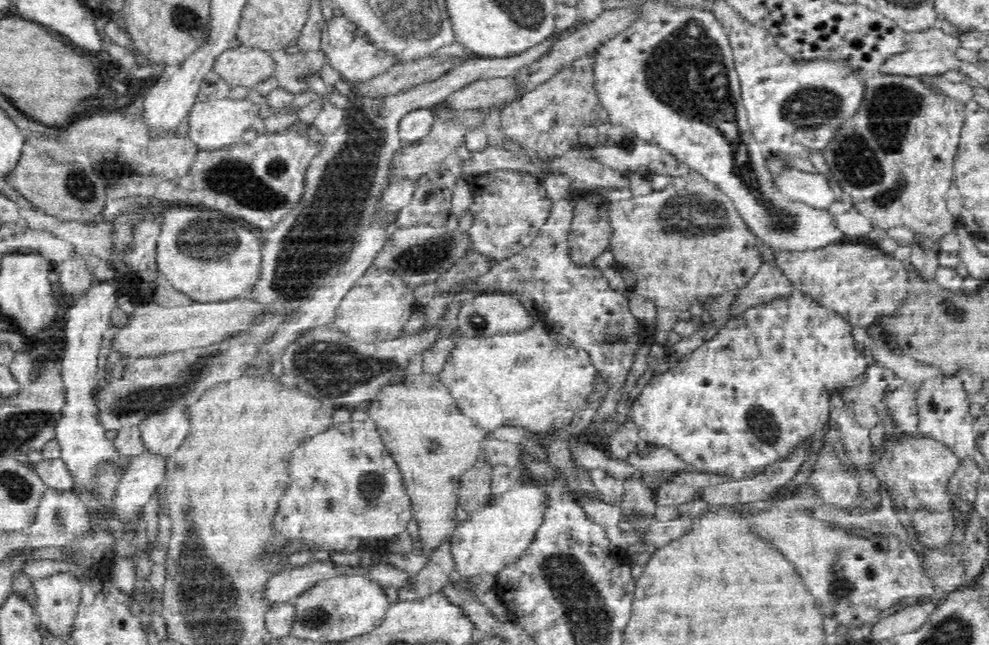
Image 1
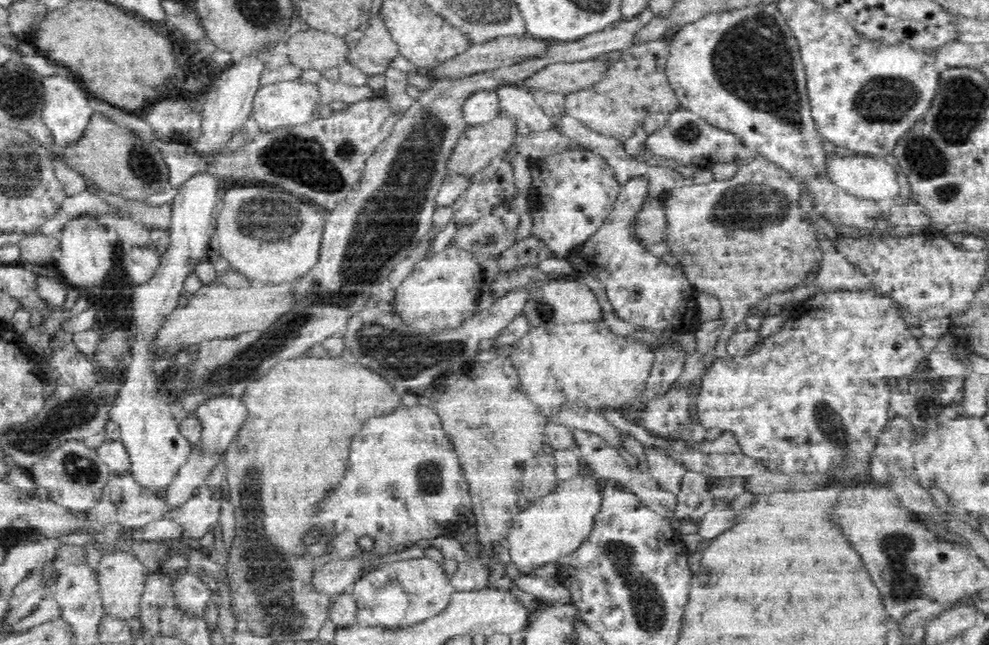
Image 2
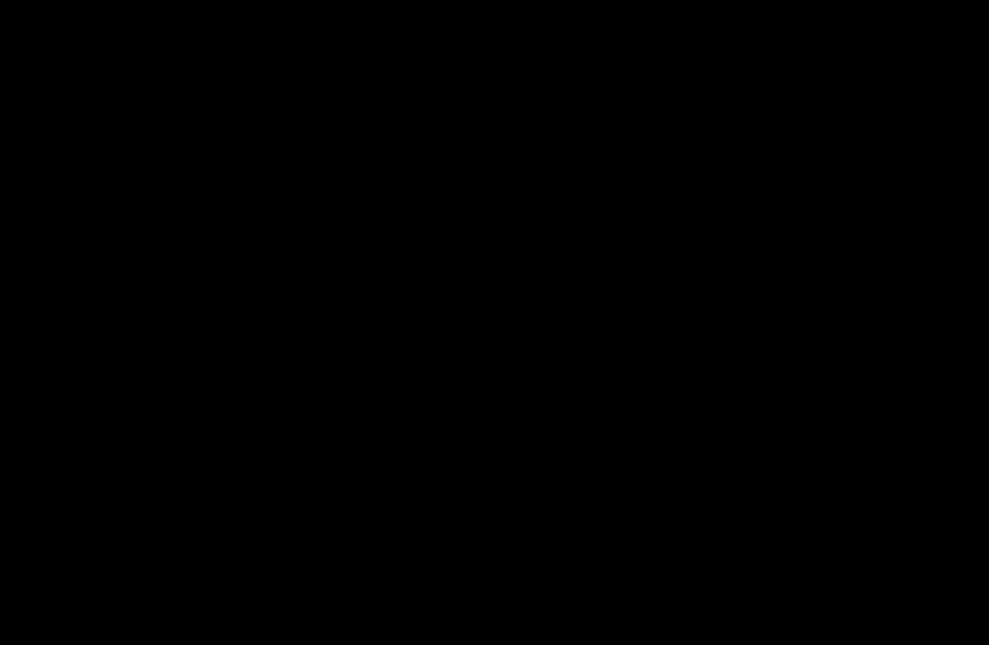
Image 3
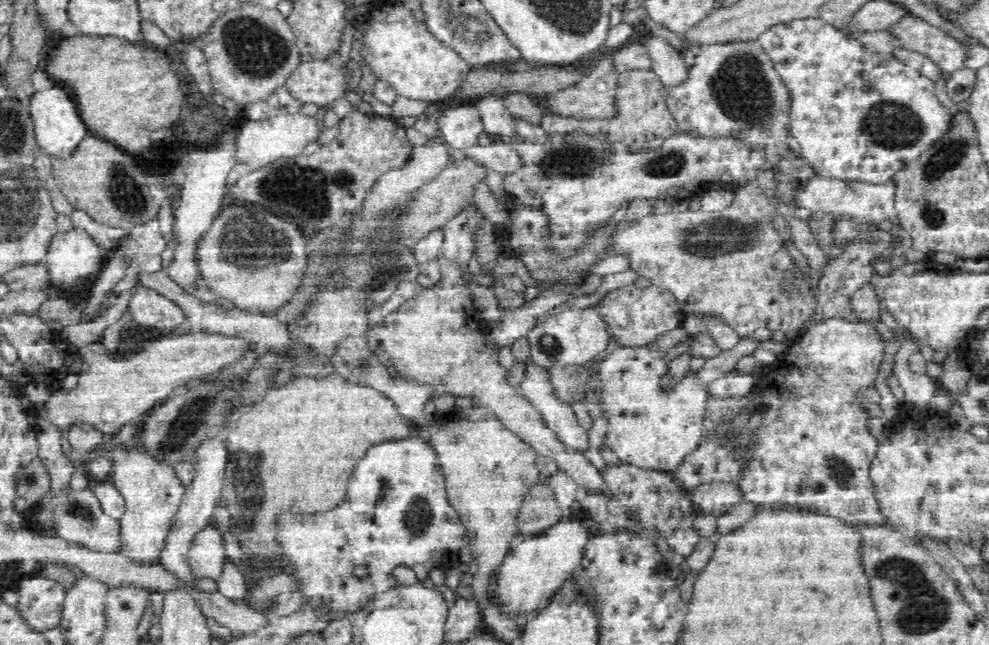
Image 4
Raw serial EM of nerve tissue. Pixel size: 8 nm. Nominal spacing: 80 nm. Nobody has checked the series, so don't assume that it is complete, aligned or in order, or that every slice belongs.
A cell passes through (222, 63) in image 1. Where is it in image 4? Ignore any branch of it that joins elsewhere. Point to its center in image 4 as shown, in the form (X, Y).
(314, 81)

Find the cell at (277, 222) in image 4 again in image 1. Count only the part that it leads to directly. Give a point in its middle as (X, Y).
(208, 256)

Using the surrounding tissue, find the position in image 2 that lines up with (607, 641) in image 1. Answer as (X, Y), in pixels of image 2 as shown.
(666, 629)

